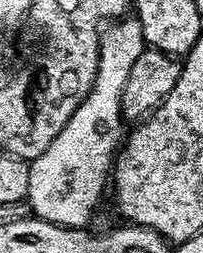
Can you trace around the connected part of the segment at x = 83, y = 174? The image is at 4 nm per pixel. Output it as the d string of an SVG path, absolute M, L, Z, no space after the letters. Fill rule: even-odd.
M134 16L115 21L99 38L96 79L88 96L77 106L60 135L30 162L27 205L35 217L57 225L84 228L90 224L124 132L122 98L125 81L140 52L147 49L144 32Z

